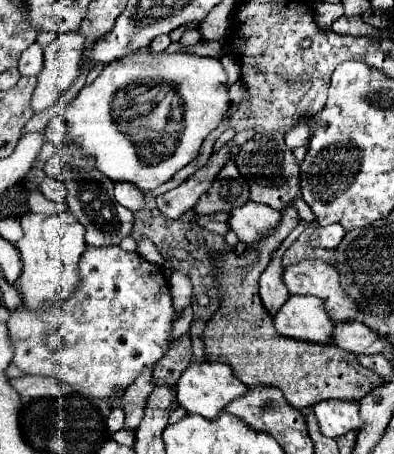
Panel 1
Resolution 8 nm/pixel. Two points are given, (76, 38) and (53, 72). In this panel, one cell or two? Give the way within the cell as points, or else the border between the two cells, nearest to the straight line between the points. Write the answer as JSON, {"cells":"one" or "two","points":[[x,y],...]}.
{"cells":"one","points":[[66,50]]}

